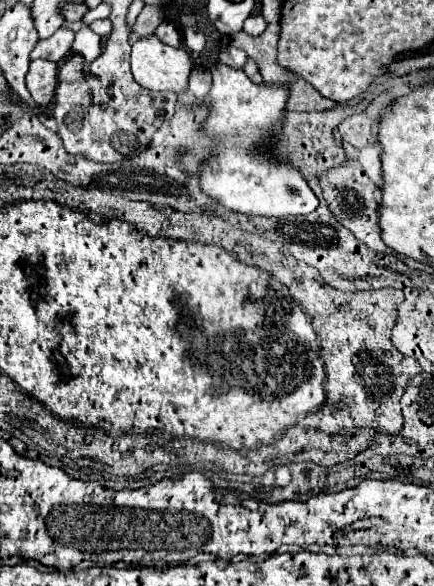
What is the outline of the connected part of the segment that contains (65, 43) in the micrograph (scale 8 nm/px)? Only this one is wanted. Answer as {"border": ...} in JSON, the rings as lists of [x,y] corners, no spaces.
{"border":[[[59,28],[51,38],[37,42],[37,46],[33,48],[33,52],[30,54],[30,59],[47,59],[58,63],[66,54],[69,54],[71,44],[73,44],[73,38],[75,38],[75,32],[73,30]]]}

